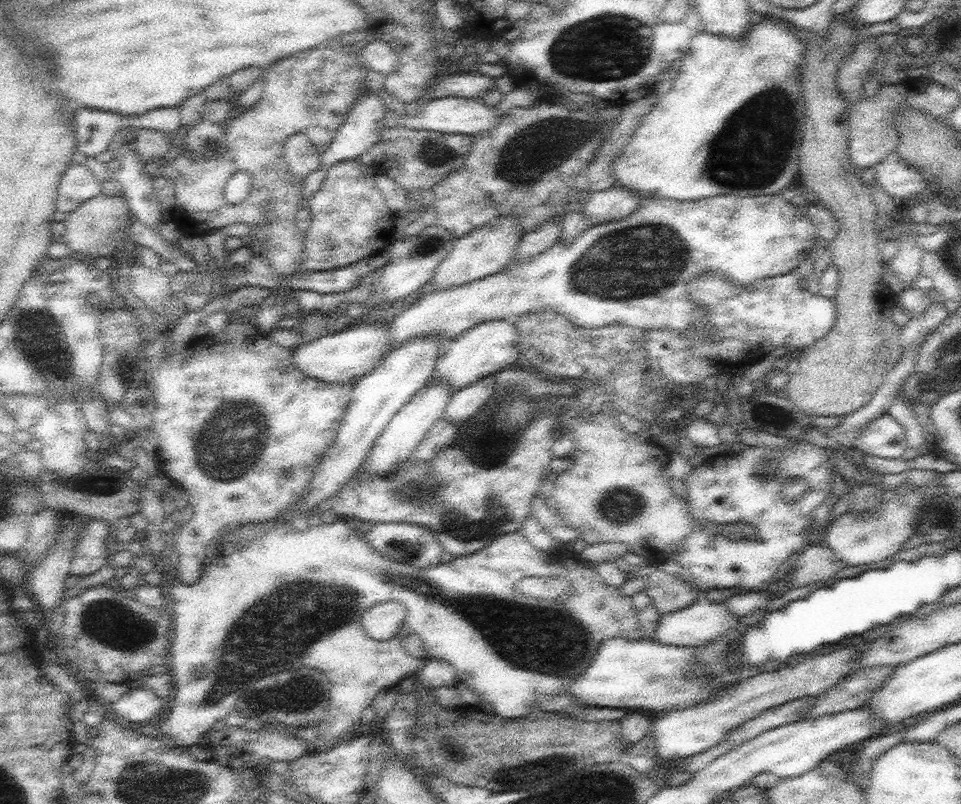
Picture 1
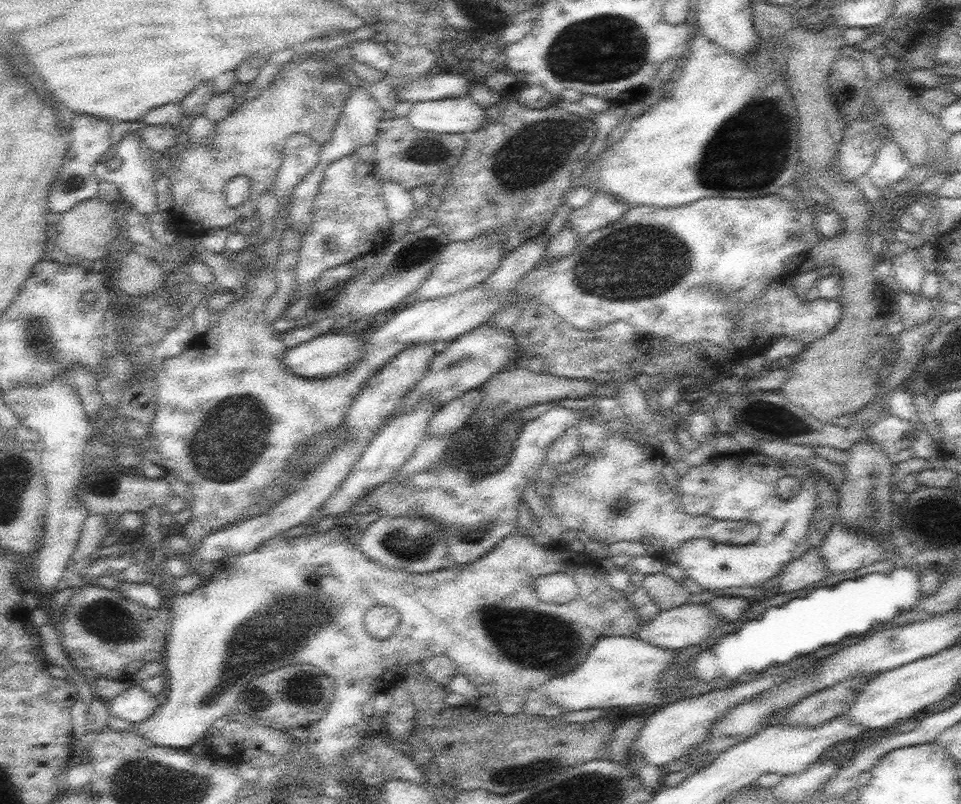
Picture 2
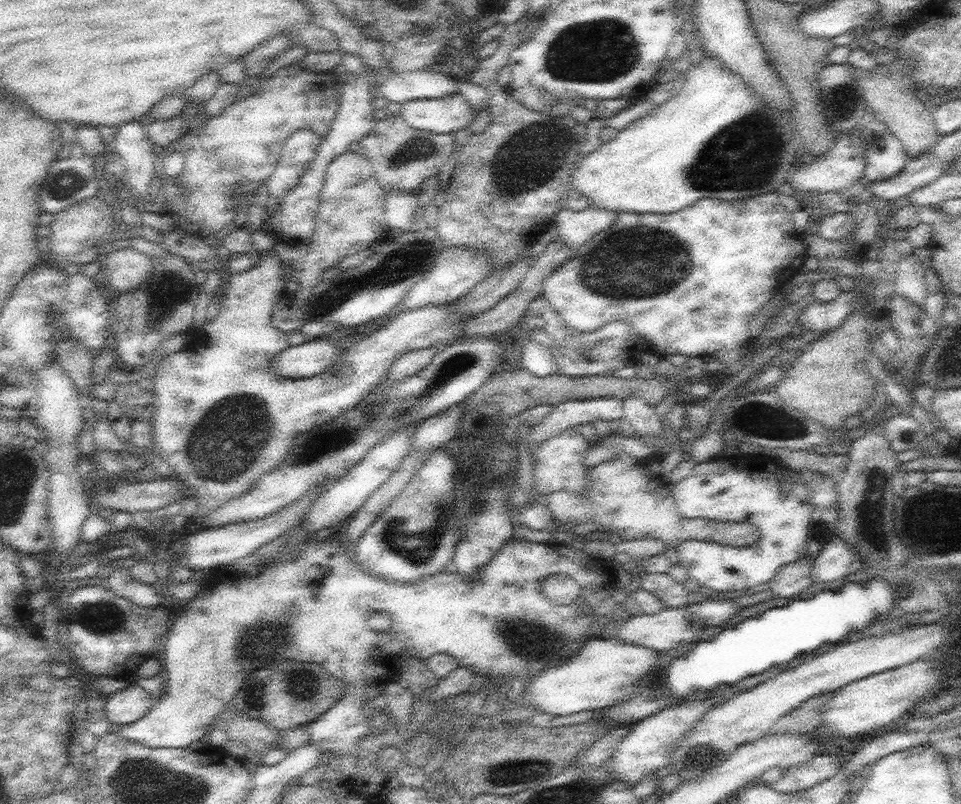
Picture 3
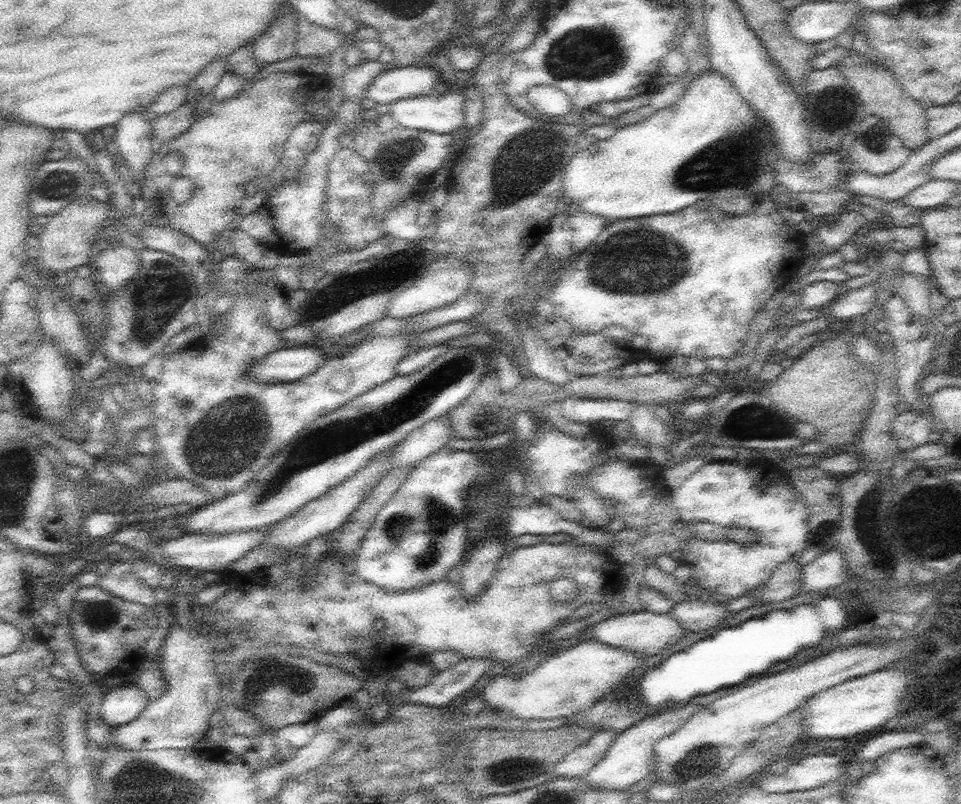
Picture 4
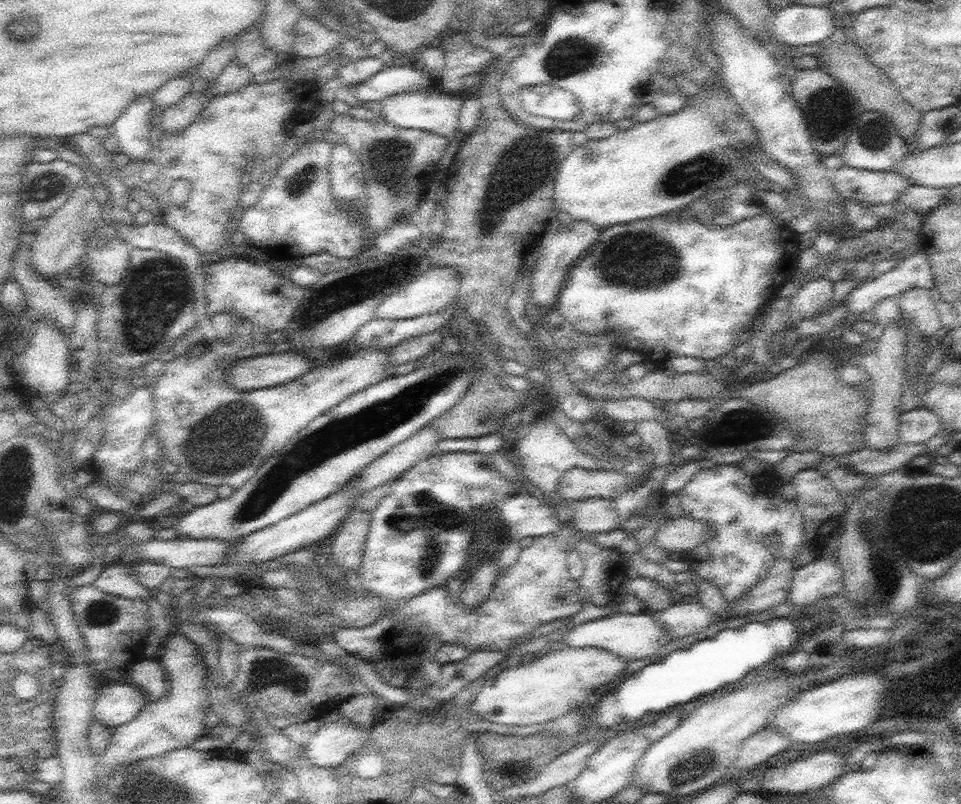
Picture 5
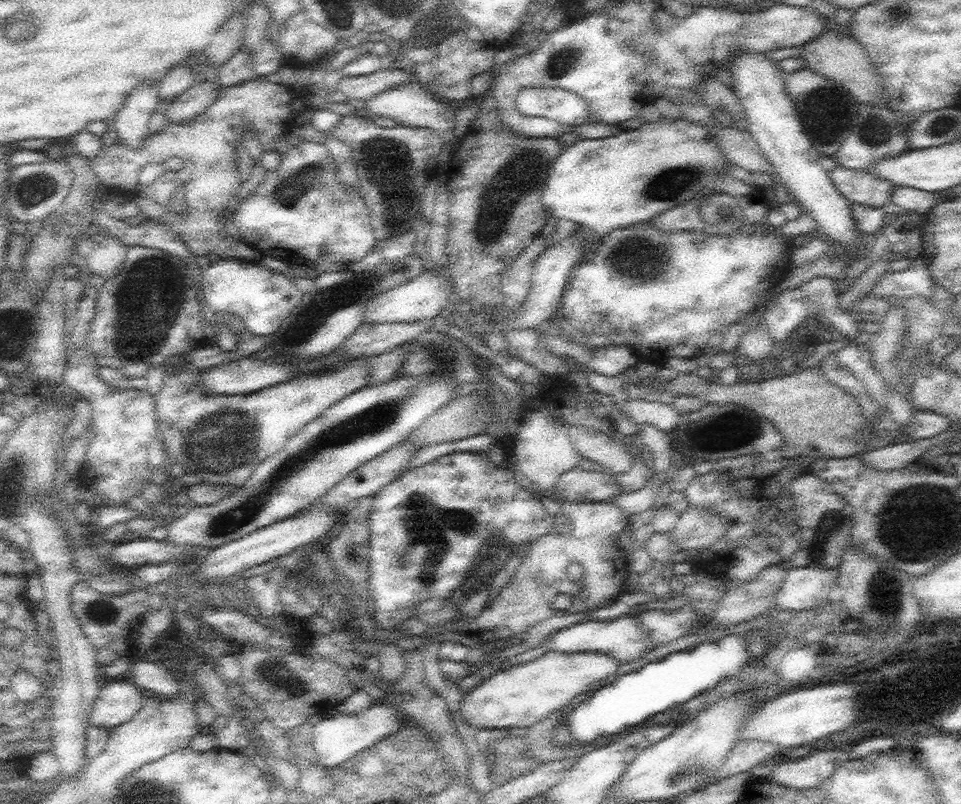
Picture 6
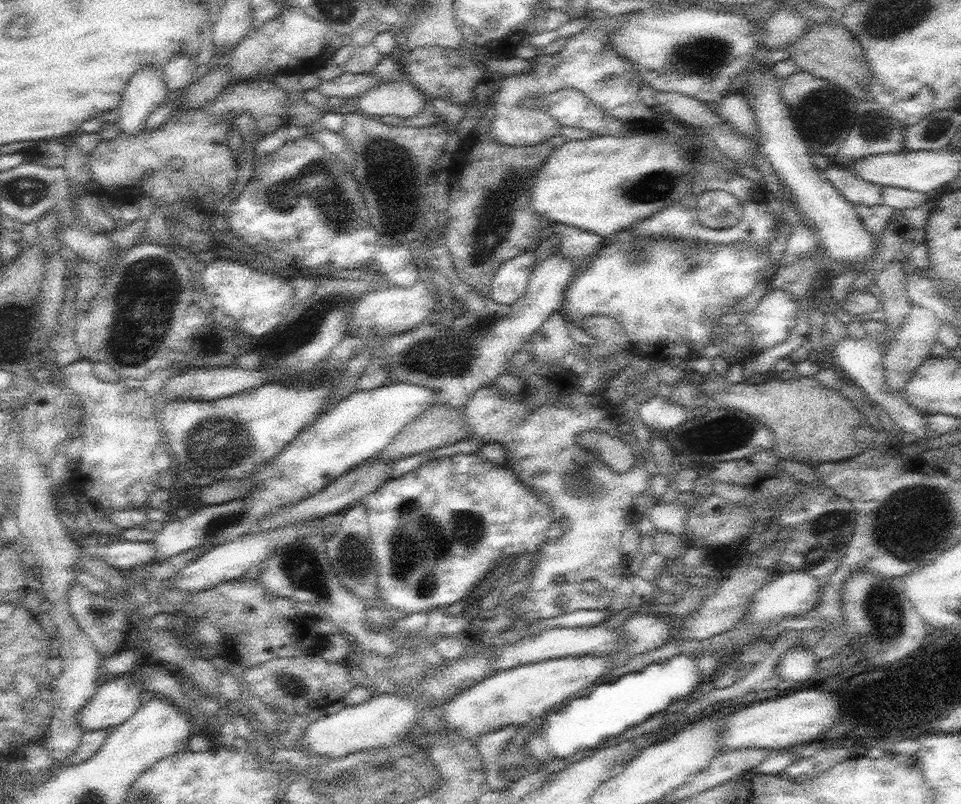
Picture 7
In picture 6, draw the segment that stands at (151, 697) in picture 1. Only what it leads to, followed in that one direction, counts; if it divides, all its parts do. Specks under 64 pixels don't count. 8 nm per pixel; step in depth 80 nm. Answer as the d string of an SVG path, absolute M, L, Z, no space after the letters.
M131 675L102 682L100 687L88 726L102 726L114 730L120 724L128 723L146 703L146 694L131 679Z

